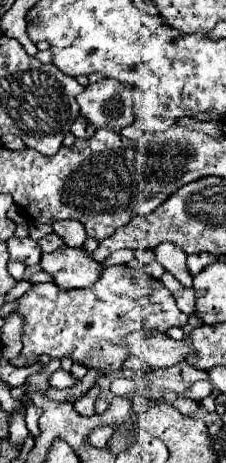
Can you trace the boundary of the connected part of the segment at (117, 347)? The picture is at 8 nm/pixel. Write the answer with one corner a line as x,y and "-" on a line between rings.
129,265
105,269
101,279
87,289
61,289
55,283
37,283
19,299
17,311
27,321
21,351
25,357
31,361
43,353
49,357
71,357
89,369
107,369
105,375
121,369
127,357
123,343
127,333
141,327
167,331
169,327
183,327
189,319
179,311
173,295
159,279

